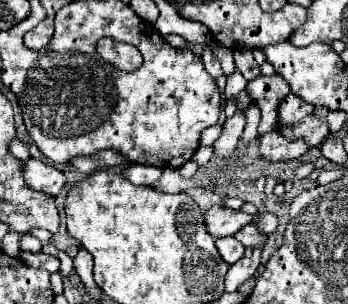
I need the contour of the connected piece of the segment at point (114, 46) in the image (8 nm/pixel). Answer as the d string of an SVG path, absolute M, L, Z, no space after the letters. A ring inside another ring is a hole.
M105 37L97 43L97 53L107 63L111 63L115 69L121 69L121 71L135 71L135 69L139 69L141 61L143 61L139 51L133 45L127 45L127 43L109 39L109 37Z

